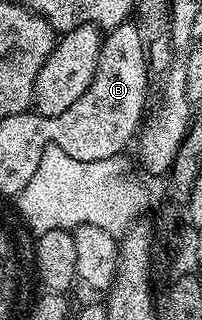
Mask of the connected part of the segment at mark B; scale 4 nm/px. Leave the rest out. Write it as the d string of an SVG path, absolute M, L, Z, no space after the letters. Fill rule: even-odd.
M127 21L117 25L114 29L109 30L103 38L101 53L97 59L96 74L94 74L88 90L84 91L80 99L76 99L76 103L72 103L71 107L56 116L40 116L37 112L30 111L30 141L34 141L34 145L42 145L45 149L50 144L57 145L72 159L85 162L119 156L123 152L122 148L129 142L130 144L133 142L141 128L148 107L148 101L146 105L148 75L150 76L150 68L146 58L145 41L142 40L137 24ZM93 131L96 133L94 147L92 147L91 135Z

